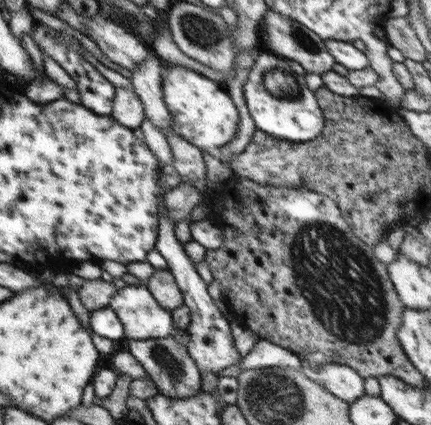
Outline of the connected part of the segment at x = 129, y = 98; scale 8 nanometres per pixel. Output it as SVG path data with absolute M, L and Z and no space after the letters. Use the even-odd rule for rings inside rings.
M115 87L112 118L132 130L139 129L145 119L143 104L132 87Z

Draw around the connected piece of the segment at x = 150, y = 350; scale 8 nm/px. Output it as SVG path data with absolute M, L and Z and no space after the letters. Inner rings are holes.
M174 338L151 339L150 341L127 339L123 340L122 345L155 382L160 394L168 398L184 399L191 398L201 391L200 369L189 355L187 348L178 344Z

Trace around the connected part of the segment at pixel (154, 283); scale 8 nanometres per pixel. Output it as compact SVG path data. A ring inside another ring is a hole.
M169 269L155 270L146 286L158 304L170 312L184 304L183 294Z

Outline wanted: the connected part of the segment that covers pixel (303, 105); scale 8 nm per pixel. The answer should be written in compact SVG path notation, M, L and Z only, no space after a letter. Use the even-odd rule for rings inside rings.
M265 50L260 51L244 83L243 94L255 128L266 136L292 143L304 143L317 138L322 128L325 128L326 121L315 92L308 88L305 75L290 68L287 59Z

